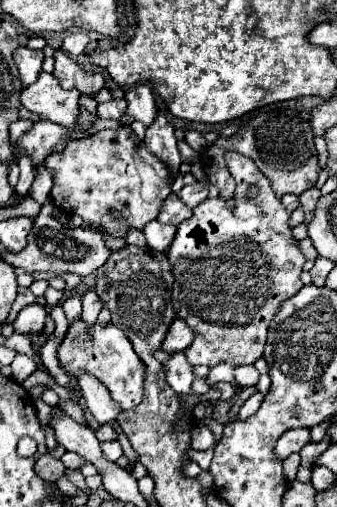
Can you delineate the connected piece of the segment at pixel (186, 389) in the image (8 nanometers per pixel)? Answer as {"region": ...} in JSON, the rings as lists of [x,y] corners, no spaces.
{"region":[[[173,353],[171,359],[167,363],[163,363],[165,367],[165,375],[167,375],[167,383],[169,387],[177,393],[177,395],[193,395],[193,365],[187,361],[187,357],[183,353]]]}

